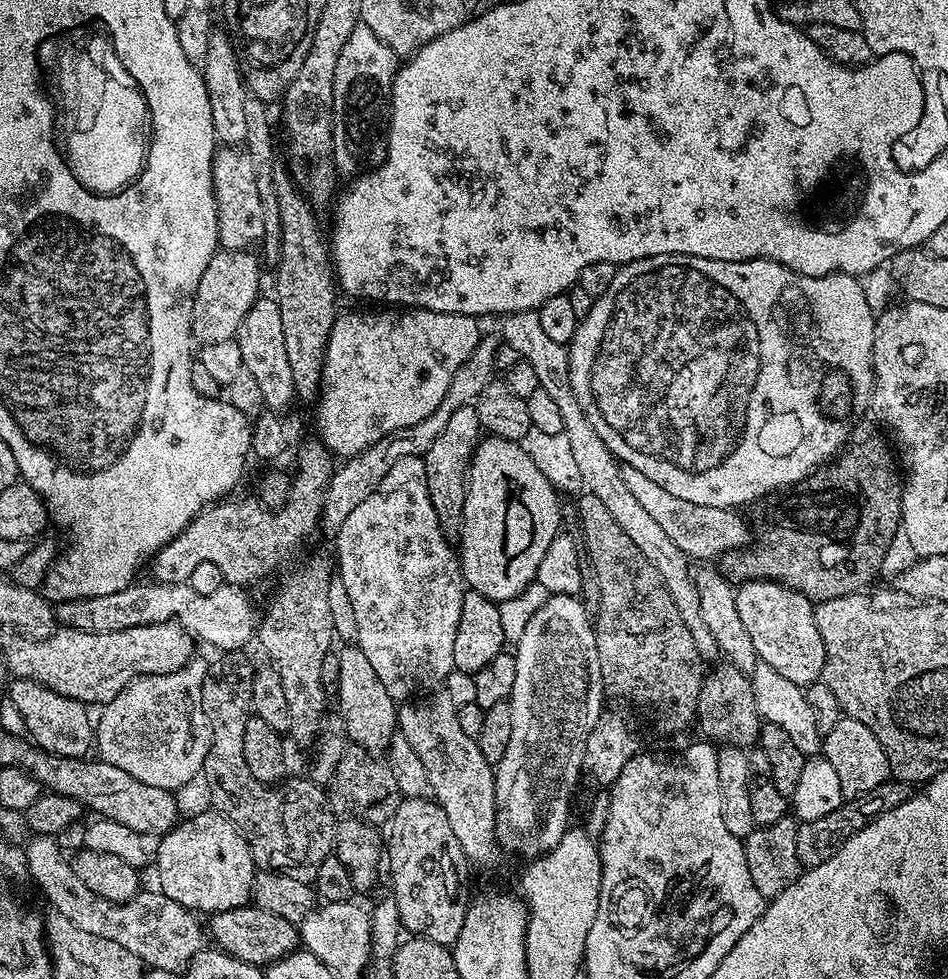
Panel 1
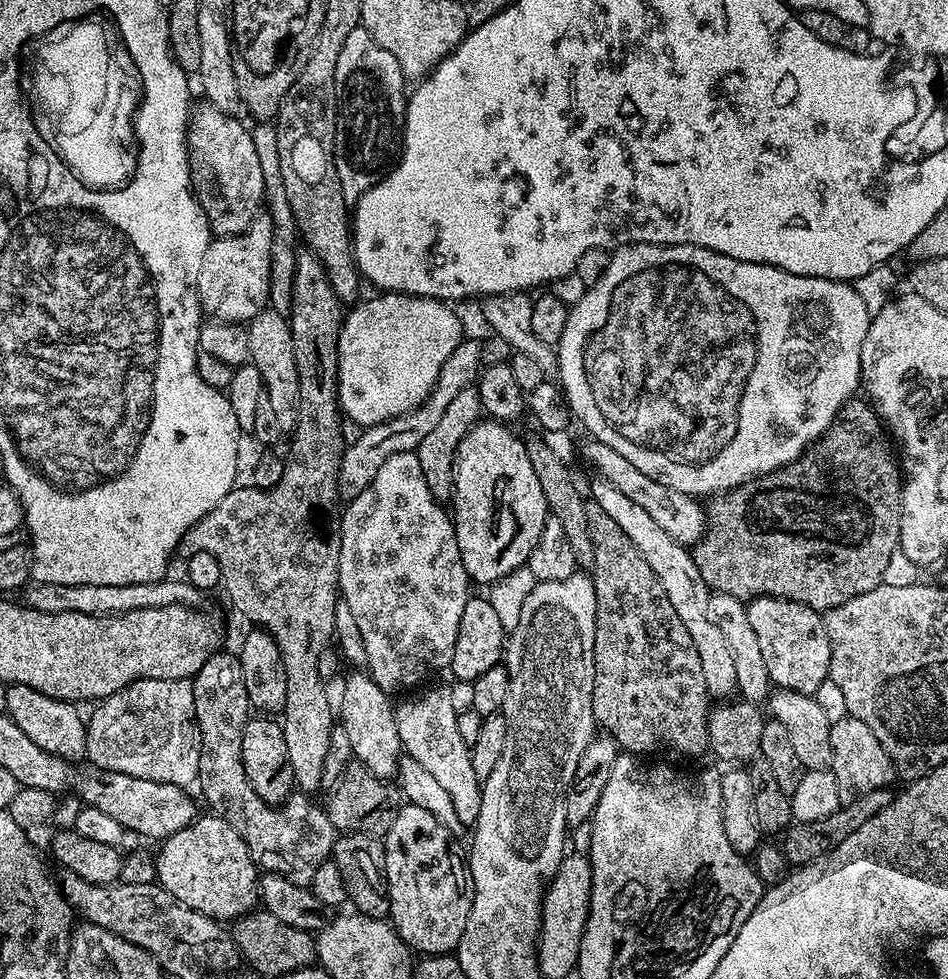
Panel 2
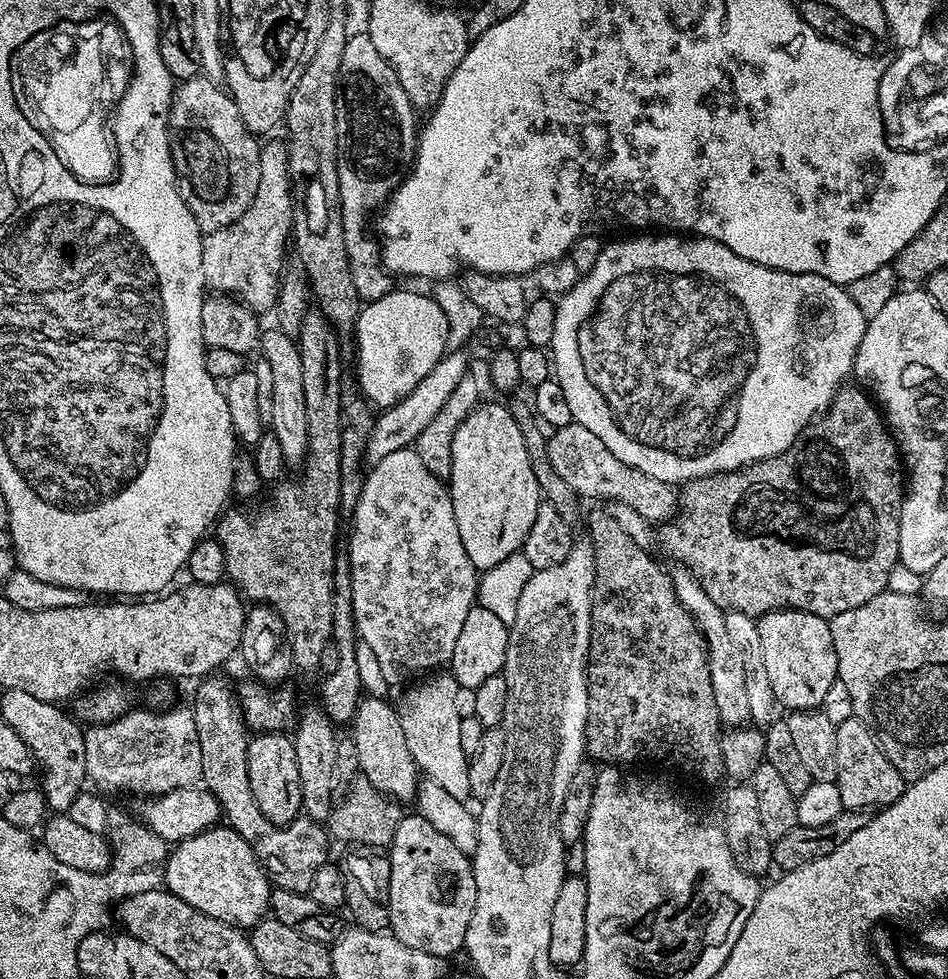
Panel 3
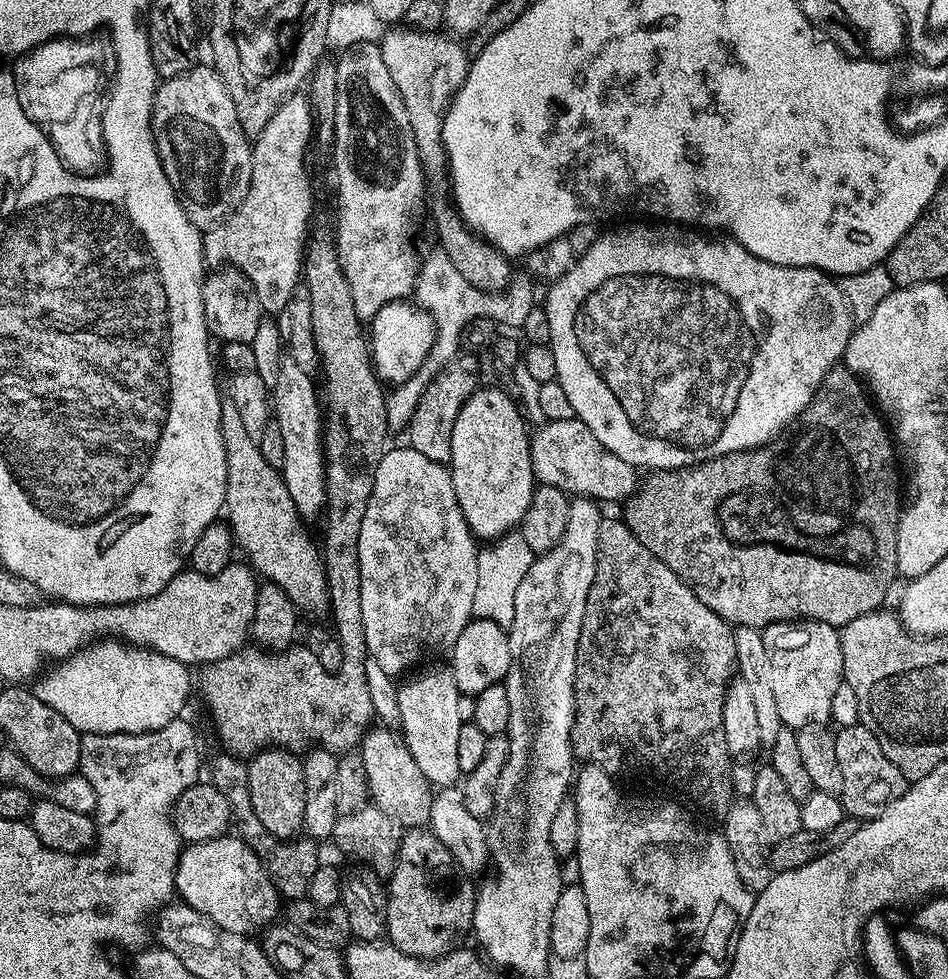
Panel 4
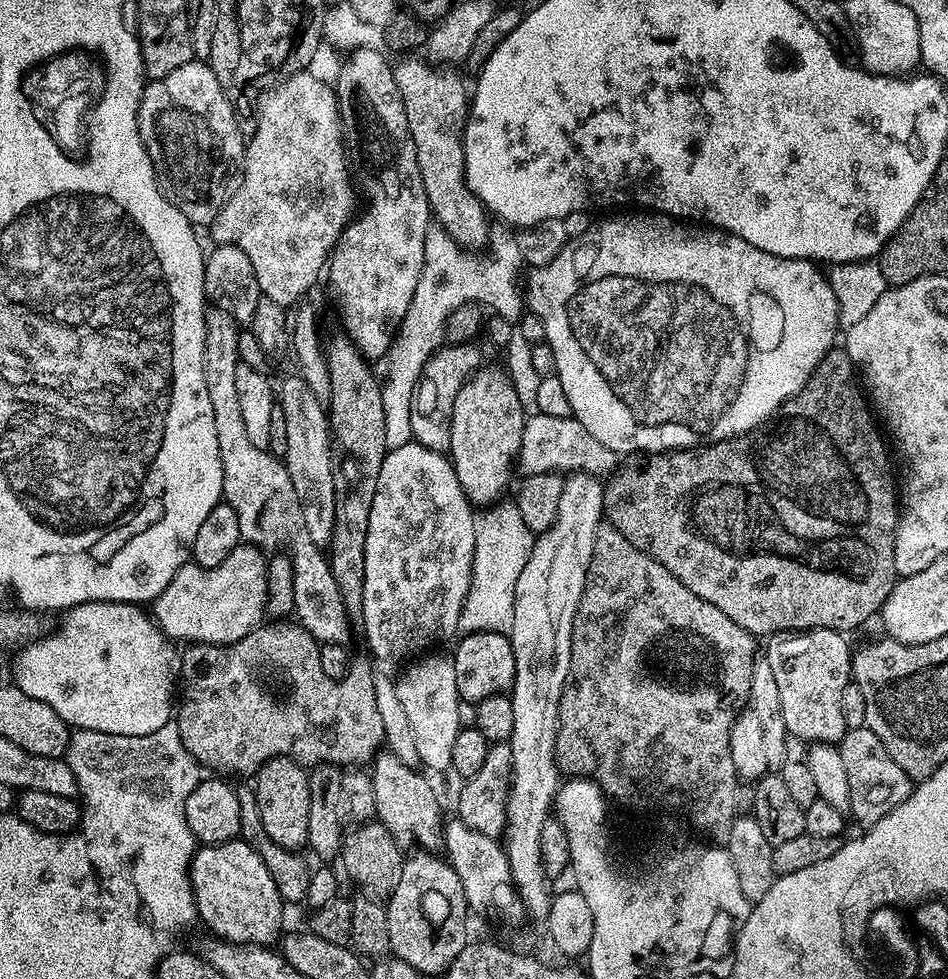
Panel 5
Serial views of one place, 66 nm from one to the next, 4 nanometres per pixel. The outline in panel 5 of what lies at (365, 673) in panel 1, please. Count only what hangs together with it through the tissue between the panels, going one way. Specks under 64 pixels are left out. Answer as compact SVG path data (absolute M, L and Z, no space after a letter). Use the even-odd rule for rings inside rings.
M381 750L376 753L376 759L372 761L370 765L370 775L372 781L374 782L374 802L376 803L376 815L375 819L386 826L386 830L390 830L390 834L395 838L397 844L401 846L407 846L407 844L416 844L412 846L419 846L424 850L436 850L441 847L444 843L444 824L442 819L440 820L440 800L436 797L436 792L432 789L432 784L423 776L425 773L423 771L417 770L416 768L411 768L406 766L406 762L402 762L402 758L398 758L394 753L387 750Z

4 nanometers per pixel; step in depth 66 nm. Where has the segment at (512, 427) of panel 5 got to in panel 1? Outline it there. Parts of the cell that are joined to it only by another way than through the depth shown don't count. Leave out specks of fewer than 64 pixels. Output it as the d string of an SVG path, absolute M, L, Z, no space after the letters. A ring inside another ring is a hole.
M485 435L476 446L472 465L468 467L468 489L464 499L464 521L458 537L460 569L471 591L497 602L522 594L535 581L538 562L546 555L550 542L561 535L560 500L557 489L538 470L523 443Z

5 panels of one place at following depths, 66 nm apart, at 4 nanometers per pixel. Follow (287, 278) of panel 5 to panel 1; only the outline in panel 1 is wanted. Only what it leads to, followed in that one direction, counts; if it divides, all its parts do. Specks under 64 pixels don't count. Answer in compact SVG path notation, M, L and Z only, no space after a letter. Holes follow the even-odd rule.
M220 250L210 258L210 266L202 270L202 282L198 282L192 307L192 339L197 345L233 339L236 331L240 329L242 318L246 318L246 314L256 304L261 295L262 264L259 259L256 261L252 254L248 250L243 252Z

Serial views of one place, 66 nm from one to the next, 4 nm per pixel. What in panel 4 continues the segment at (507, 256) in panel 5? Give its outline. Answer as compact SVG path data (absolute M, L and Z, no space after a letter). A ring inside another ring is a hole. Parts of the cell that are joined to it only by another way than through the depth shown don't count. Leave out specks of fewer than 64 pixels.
M443 250L435 251L428 257L426 255L423 257L420 272L416 276L414 300L428 311L430 318L436 324L436 337L430 346L430 354L426 362L422 362L419 370L410 378L406 378L406 382L395 385L387 393L388 427L392 430L407 429L414 410L420 405L422 394L432 383L433 375L445 365L451 364L461 351L465 329L472 321L485 316L499 322L505 329L520 330L523 329L526 318L534 306L530 285L509 283L506 288L508 296L500 296L504 294L496 292L485 292L483 288L476 288L470 282L466 282L466 278L462 278L462 274L458 272L458 266L450 262L450 258Z

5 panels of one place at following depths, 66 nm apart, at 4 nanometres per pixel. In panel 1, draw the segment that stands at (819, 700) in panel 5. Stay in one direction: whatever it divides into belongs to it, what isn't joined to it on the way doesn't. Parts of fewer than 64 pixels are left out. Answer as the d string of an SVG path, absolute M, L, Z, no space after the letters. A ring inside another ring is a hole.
M745 580L736 588L738 614L754 642L759 663L774 666L782 678L802 689L823 677L826 646L818 634L813 601L798 590L773 580Z

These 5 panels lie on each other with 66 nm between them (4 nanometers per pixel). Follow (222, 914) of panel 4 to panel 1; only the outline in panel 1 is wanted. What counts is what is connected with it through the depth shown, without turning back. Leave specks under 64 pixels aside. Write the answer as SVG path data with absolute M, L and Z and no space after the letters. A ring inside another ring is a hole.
M207 811L189 820L181 819L175 828L159 837L156 856L154 852L159 891L197 914L245 907L252 899L252 883L258 871L244 835L219 812Z

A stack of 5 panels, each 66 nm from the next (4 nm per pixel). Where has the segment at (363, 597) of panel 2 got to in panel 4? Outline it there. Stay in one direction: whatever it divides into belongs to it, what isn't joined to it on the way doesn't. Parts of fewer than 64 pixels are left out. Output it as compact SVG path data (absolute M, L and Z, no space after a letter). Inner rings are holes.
M401 446L401 448L389 447L385 451L382 462L378 462L378 470L374 474L374 490L370 490L370 503L366 506L366 514L362 517L362 531L358 534L358 566L362 570L362 626L366 626L366 646L368 647L368 654L371 659L378 662L378 666L382 666L382 670L386 670L386 674L392 677L399 677L399 672L407 670L411 664L416 664L419 660L424 660L427 656L432 656L435 652L451 649L454 642L458 642L458 634L462 634L462 630L466 630L469 620L473 619L472 607L474 606L474 594L478 587L478 541L472 535L470 526L466 522L466 518L462 514L462 510L458 506L458 498L454 494L454 482L452 481L452 473L447 467L438 462L430 462L430 458L425 458L424 455L418 454L418 450Z

